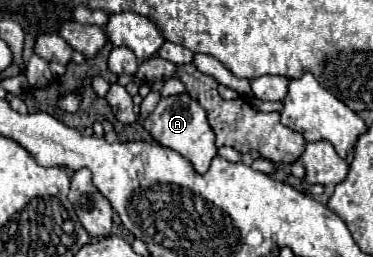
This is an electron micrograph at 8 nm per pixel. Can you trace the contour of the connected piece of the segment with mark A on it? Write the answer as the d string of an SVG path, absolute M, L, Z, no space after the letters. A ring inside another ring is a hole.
M187 93L163 97L157 103L155 111L147 119L143 119L141 123L155 137L155 141L159 141L163 147L169 147L169 149L181 153L185 159L189 159L197 173L205 173L209 169L211 159L217 155L215 133L213 133L213 129L211 129L211 125L207 121L207 113Z

